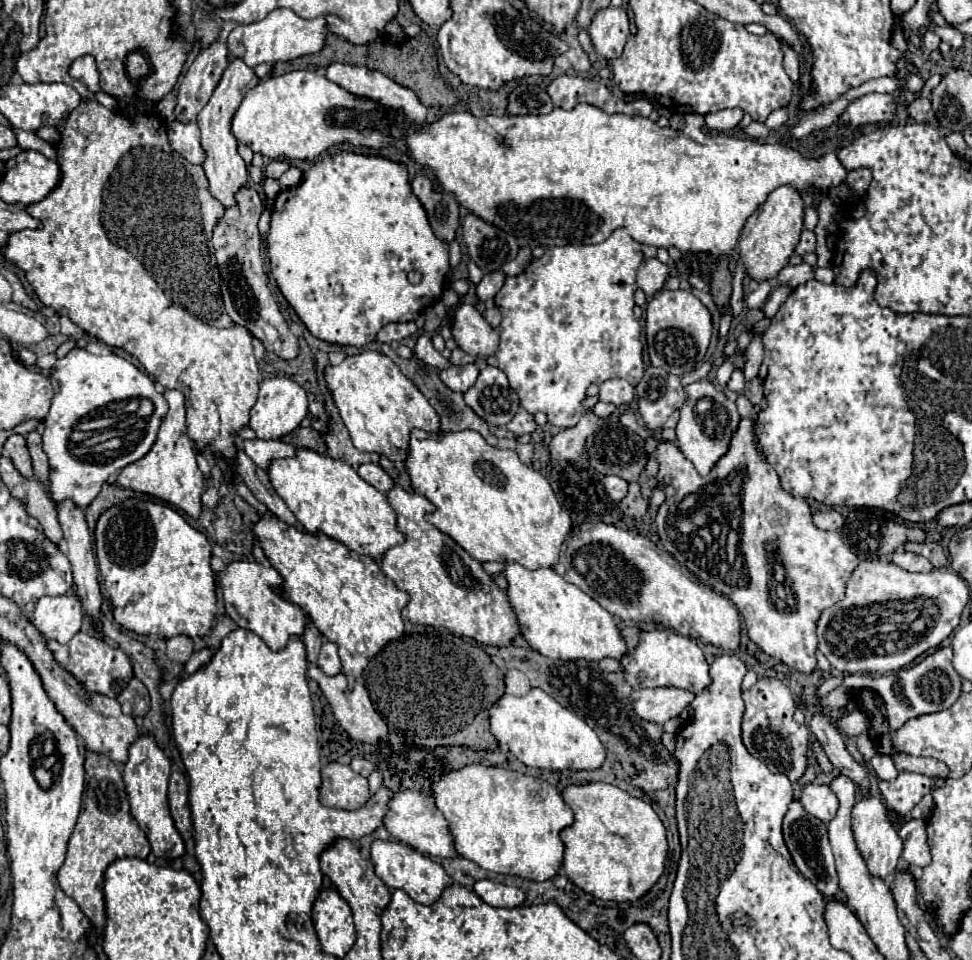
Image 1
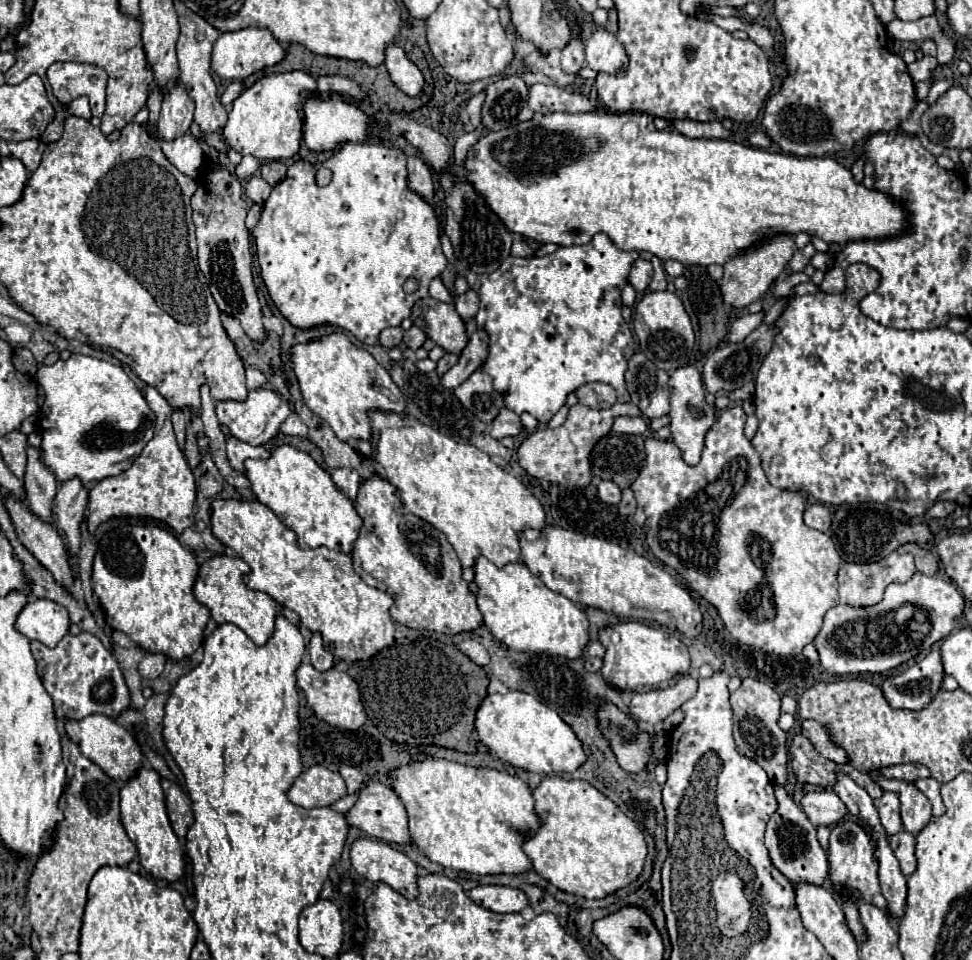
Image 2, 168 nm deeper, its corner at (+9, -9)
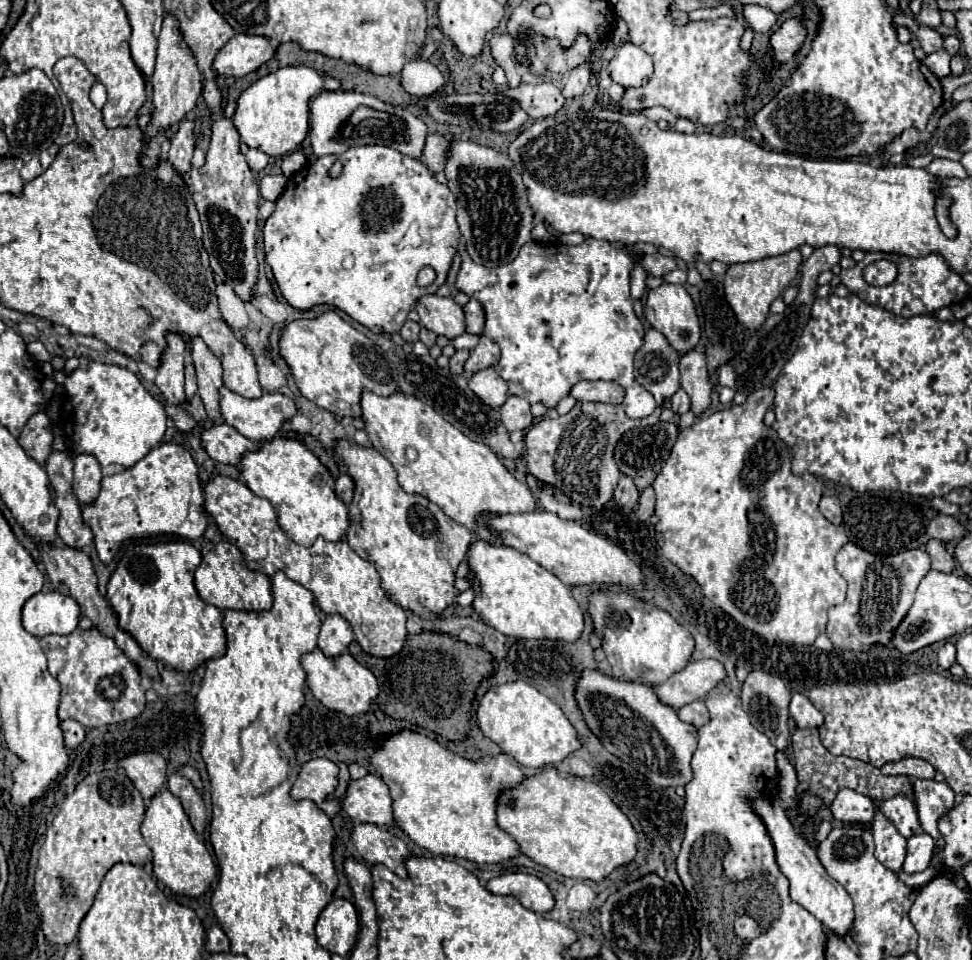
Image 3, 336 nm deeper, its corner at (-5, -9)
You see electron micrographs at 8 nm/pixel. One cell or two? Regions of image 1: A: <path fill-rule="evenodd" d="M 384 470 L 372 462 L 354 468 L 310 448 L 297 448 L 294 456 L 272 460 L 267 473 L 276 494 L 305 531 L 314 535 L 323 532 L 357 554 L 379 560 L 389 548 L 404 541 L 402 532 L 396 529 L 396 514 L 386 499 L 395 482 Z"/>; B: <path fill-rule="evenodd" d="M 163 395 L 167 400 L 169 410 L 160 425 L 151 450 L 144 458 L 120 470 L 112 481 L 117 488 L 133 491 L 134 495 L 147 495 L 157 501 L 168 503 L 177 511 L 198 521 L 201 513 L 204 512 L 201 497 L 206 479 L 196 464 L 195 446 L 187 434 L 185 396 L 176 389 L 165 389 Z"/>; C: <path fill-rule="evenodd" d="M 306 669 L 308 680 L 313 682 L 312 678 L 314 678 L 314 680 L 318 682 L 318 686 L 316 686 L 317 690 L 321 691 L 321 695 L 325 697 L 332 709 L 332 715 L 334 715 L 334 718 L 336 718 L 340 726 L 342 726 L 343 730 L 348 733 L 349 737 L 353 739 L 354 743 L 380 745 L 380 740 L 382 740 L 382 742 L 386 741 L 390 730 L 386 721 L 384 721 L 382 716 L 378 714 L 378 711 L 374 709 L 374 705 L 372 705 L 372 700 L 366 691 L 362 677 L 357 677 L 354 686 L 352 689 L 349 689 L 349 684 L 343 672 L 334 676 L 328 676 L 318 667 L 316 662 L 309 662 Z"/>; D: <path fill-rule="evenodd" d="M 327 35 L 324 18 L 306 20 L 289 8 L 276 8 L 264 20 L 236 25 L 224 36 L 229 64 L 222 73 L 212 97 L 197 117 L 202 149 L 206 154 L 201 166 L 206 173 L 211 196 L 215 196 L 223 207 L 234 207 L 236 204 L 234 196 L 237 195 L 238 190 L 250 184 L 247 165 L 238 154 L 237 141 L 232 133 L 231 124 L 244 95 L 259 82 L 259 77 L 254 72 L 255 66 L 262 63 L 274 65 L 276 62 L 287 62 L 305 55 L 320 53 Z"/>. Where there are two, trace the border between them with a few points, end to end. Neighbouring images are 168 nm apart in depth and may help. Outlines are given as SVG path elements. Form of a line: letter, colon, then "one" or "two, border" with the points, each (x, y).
A: two, border (355, 468), (355, 471), (364, 480), (385, 493)
B: one
C: one
D: two, border (229, 59), (237, 57), (253, 69)

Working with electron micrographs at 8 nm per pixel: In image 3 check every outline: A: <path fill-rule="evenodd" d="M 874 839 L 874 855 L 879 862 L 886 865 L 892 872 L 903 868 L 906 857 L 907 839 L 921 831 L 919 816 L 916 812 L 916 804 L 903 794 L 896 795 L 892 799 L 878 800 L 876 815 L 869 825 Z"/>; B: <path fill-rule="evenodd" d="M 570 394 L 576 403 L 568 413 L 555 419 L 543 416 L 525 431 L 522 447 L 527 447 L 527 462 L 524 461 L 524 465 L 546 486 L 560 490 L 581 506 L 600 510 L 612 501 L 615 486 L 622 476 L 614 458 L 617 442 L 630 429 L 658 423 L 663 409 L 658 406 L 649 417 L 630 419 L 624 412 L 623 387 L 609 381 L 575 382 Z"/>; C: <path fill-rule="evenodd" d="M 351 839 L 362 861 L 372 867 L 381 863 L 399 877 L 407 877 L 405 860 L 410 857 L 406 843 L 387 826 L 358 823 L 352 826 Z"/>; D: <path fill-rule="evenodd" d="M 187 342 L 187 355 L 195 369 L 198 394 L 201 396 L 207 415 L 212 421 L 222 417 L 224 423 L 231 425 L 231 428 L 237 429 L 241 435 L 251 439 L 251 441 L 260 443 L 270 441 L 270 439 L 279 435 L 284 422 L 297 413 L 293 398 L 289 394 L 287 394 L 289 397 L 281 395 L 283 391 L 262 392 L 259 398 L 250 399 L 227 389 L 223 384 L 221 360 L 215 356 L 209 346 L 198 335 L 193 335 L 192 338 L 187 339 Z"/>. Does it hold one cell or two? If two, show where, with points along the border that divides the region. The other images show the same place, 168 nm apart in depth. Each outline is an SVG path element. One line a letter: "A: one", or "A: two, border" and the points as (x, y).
A: two, border (877, 807), (891, 823), (906, 839)
B: two, border (576, 400), (599, 401), (622, 404)
C: one
D: two, border (223, 386), (218, 389), (218, 406), (221, 416)

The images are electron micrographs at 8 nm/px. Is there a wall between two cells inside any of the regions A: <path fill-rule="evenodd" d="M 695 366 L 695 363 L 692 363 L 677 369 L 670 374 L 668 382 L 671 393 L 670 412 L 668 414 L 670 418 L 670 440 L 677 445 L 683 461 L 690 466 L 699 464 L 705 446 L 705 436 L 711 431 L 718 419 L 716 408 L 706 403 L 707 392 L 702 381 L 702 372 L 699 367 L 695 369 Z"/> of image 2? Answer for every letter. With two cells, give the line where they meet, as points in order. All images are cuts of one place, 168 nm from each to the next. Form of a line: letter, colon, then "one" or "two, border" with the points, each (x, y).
A: one

